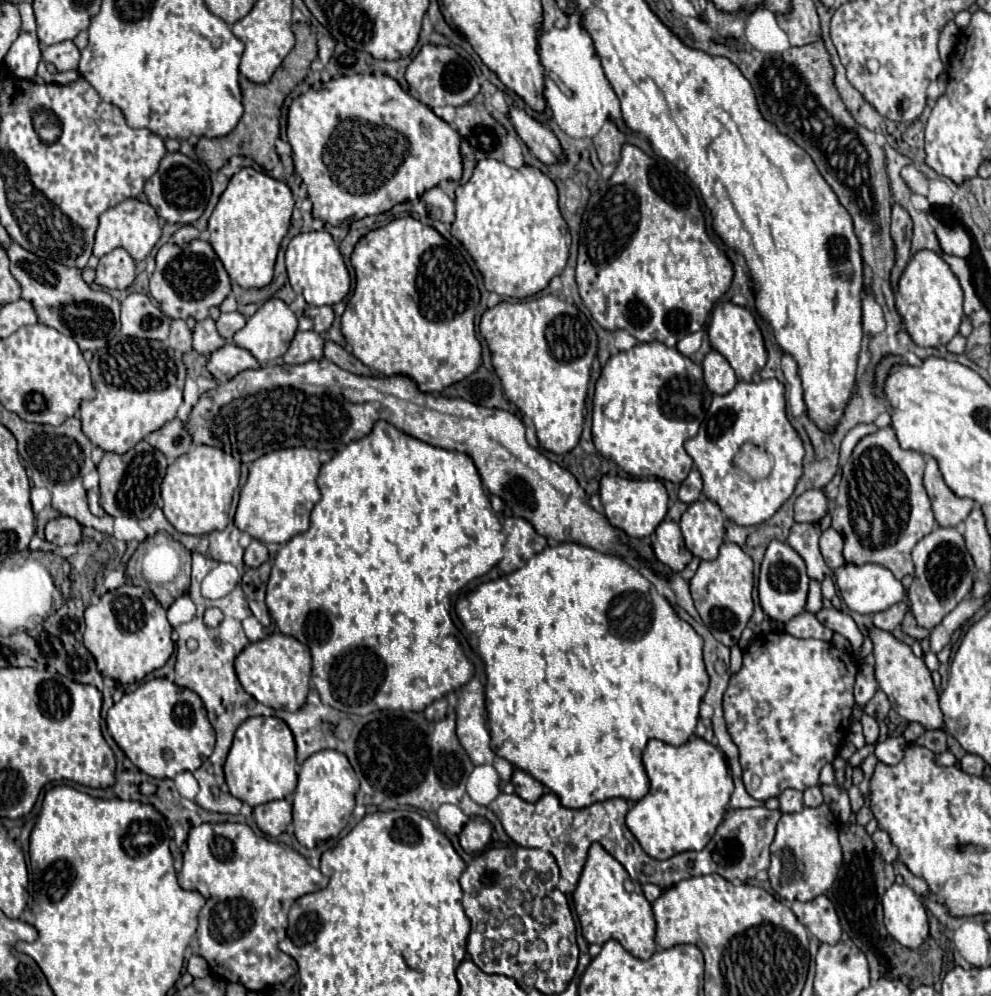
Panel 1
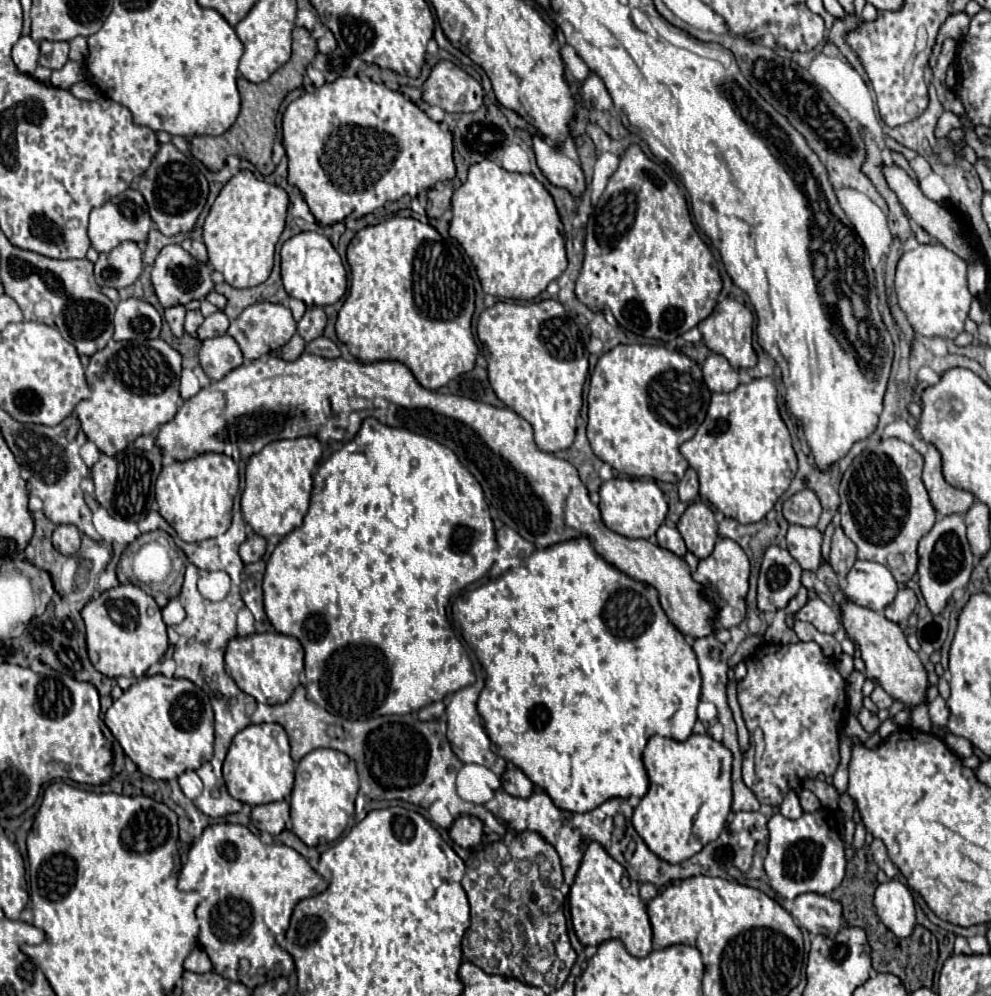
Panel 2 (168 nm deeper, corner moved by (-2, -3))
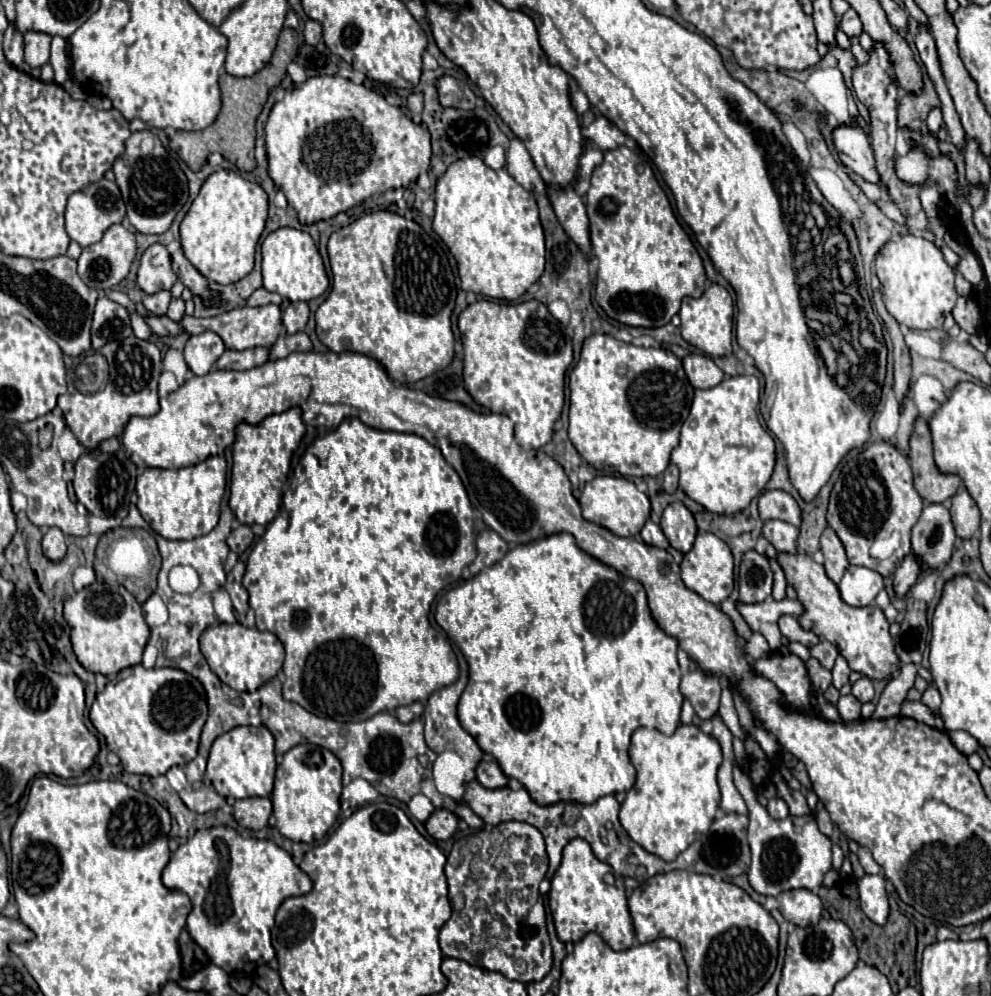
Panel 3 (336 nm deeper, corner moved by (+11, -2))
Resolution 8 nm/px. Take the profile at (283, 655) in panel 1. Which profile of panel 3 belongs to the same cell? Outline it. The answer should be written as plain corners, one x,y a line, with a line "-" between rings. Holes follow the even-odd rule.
214,624
200,636
200,648
214,674
238,692
256,692
270,682
284,664
284,646
272,632
260,632
242,624

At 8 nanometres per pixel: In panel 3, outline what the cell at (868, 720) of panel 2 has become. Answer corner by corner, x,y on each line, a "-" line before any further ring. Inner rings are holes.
852,694
840,696
840,700
838,700
838,704
836,704
840,716
842,716
846,722
860,720
860,706
862,706
862,704
860,704

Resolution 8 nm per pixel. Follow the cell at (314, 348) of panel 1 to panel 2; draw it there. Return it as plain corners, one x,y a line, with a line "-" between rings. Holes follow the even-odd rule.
293,335
291,341
281,347
281,359
293,361
293,359
297,359
303,353
303,349
305,349
305,341
299,335

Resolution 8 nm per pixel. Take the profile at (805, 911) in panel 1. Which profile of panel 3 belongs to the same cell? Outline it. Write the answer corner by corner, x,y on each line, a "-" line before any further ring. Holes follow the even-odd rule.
788,890
776,896
778,910
796,926
816,926
822,918
822,900
810,890

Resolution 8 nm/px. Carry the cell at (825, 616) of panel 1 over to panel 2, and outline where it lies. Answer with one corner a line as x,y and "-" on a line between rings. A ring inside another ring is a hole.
809,599
795,615
793,619
801,619
801,621
809,621
813,623
821,633
835,633
841,627
841,621
837,617
837,613
825,605
821,599

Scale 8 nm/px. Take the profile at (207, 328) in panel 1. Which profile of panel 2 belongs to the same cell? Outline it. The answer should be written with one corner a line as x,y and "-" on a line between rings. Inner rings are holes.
197,309
197,311
187,311
187,315
185,315
185,331
189,333
189,335
193,335
193,337
197,337
197,327
203,323
203,315
201,315
201,311

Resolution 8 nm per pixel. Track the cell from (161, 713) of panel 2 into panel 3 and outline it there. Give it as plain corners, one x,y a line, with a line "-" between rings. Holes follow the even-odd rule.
142,664
118,672
118,676
112,678
106,684
106,688
96,696
90,708
90,720
94,728
106,738
110,752
118,754
122,768
130,774
146,774
146,776
160,776
166,774
172,766
182,768
186,762
194,760
198,752
200,730
206,722
206,716
208,716
206,694
196,678
176,668
146,670

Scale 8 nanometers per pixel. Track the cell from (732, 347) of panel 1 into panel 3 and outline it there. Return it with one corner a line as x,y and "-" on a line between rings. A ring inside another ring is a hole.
712,284
700,298
682,300
682,308
678,314
682,320
680,324
682,338
712,358
732,356
732,314
734,314
734,304
730,294
722,286

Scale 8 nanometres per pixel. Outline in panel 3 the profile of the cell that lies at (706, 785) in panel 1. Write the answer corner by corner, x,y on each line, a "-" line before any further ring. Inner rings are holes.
680,724
672,736
638,728
632,734
630,760
636,768
636,784
620,806
620,824
636,844
670,862
684,852
698,834
704,834
714,820
720,802
717,782
722,762
720,744
698,726

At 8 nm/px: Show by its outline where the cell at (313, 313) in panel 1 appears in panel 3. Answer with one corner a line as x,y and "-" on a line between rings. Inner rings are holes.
292,302
282,314
282,322
284,322
286,332
296,334
296,332
304,330
306,322
308,322
308,316
310,316
310,310
304,302

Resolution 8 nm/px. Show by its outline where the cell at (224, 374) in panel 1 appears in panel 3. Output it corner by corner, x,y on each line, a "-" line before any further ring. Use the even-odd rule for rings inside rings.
202,332
196,336
190,336
184,348
184,358
188,368
196,376
204,376
212,370
214,362
224,354
226,346
222,338
214,332

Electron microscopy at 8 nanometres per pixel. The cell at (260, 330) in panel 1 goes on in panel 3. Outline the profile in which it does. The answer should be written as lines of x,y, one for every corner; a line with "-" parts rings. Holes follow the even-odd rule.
274,304
252,308
252,306
242,306
234,308
228,312
222,312
212,318
194,318
194,316
184,316
180,320
182,328
190,334
200,334
206,330
216,332
228,350
246,350
246,348
256,348
256,346
272,346
276,338
282,334
282,310

